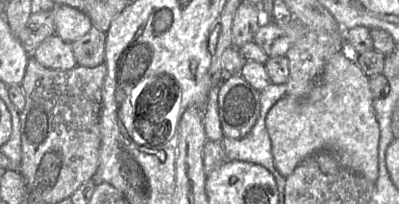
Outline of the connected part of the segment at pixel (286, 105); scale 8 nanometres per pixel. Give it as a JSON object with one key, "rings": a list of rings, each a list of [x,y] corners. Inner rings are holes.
{"rings":[[[345,48],[334,53],[327,61],[318,83],[309,94],[302,98],[295,98],[286,94],[268,112],[266,128],[271,140],[276,169],[286,178],[305,158],[317,152],[331,151],[345,167],[375,183],[379,175],[378,144],[380,130],[373,101],[370,78],[360,68],[349,50]]]}

